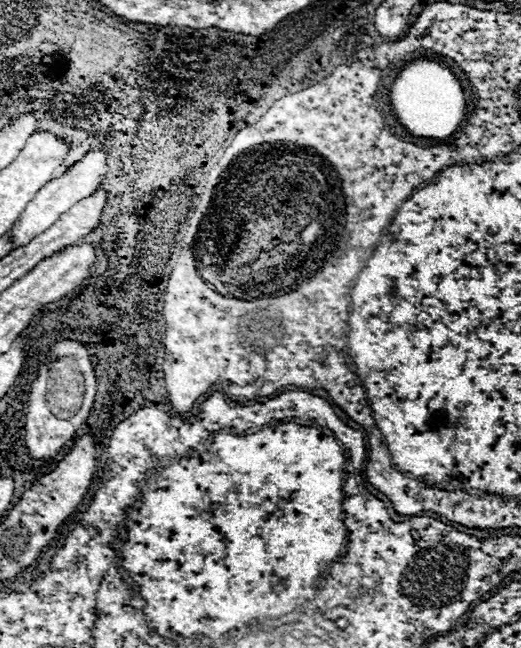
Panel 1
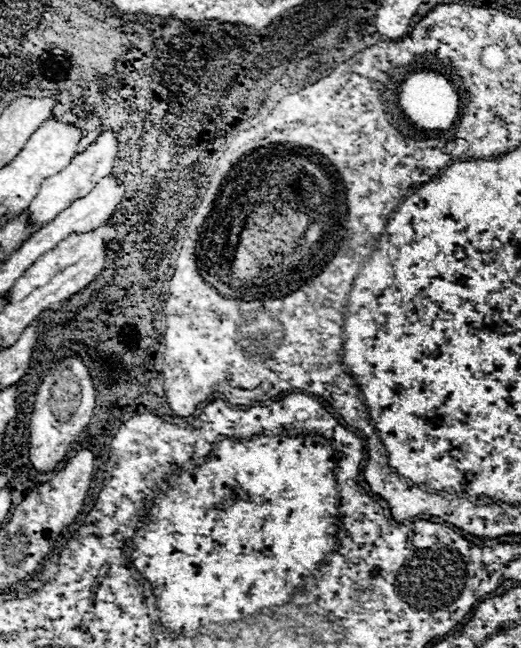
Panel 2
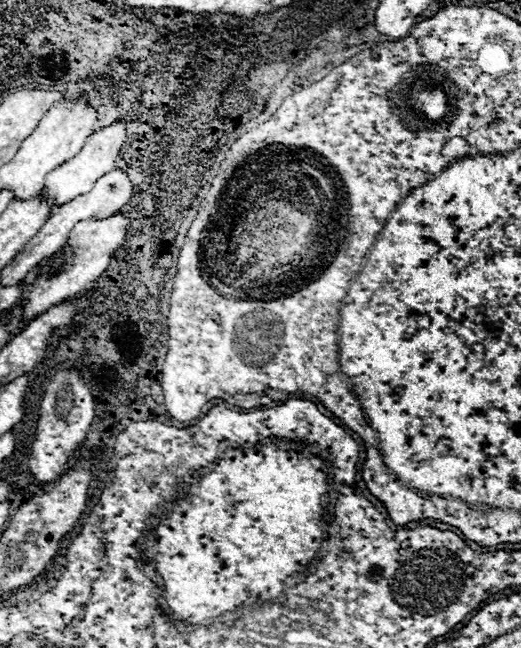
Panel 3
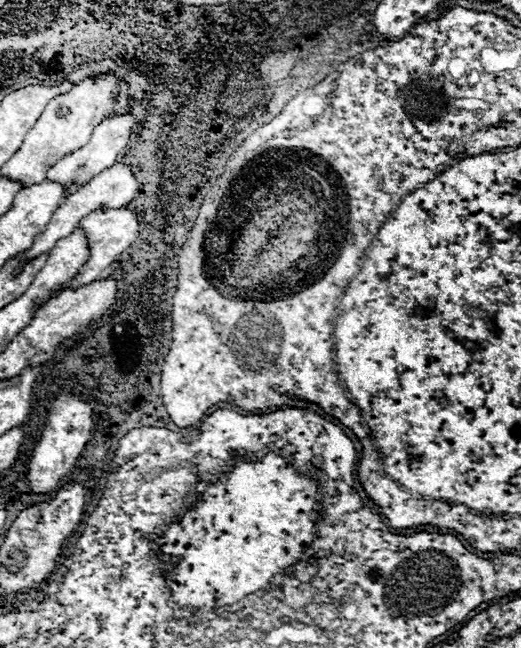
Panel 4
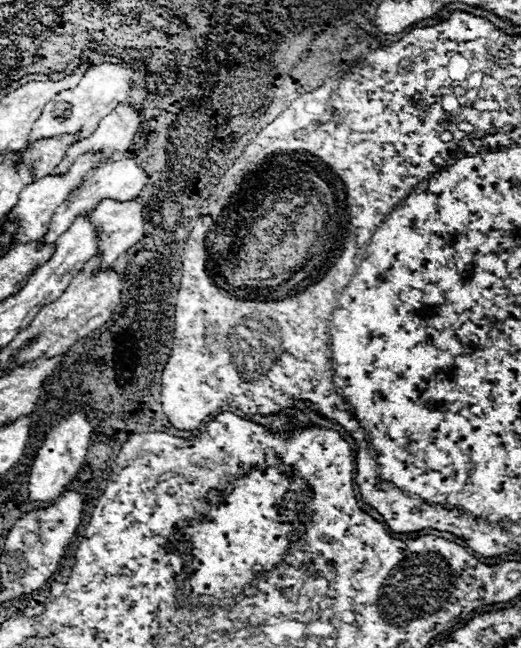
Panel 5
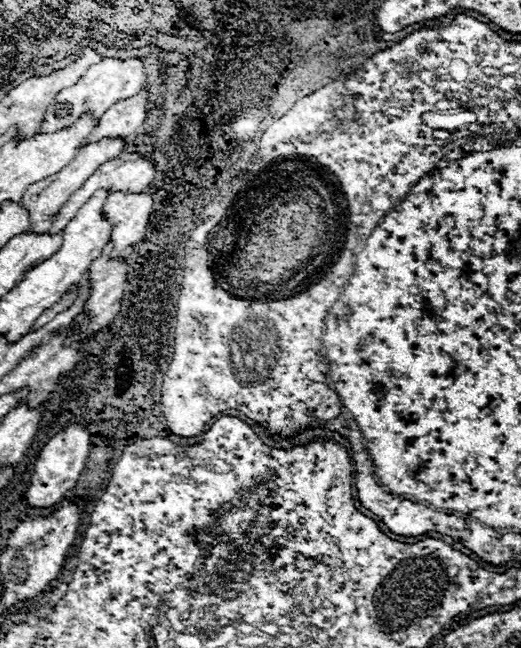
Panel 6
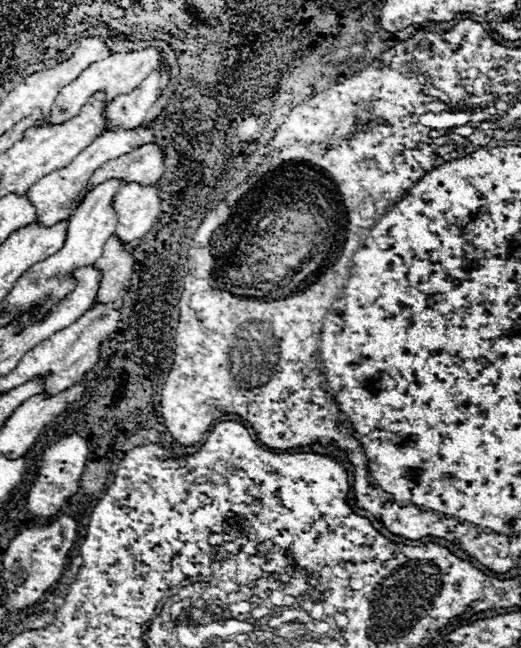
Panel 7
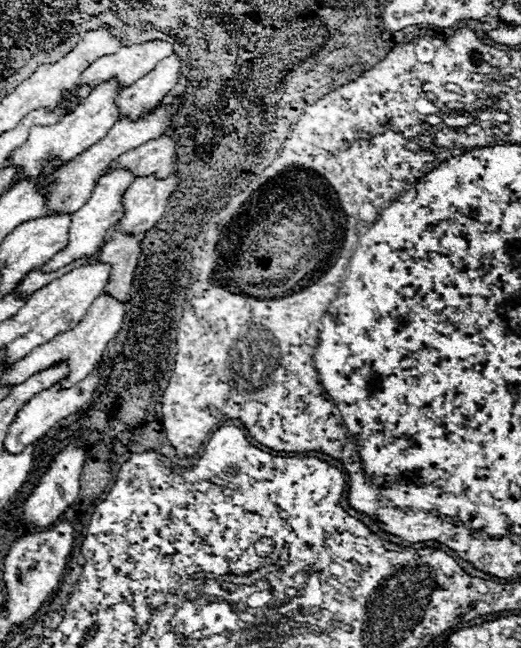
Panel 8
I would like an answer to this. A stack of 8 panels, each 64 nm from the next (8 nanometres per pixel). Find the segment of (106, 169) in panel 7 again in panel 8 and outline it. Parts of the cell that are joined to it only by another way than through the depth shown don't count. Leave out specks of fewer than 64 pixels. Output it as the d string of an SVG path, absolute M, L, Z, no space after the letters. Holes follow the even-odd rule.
M162 134L158 140L150 140L126 154L122 154L118 160L114 160L114 164L110 164L110 170L116 168L130 168L136 176L148 176L148 174L156 174L156 176L170 176L176 172L176 148L178 144L172 140L172 136Z

